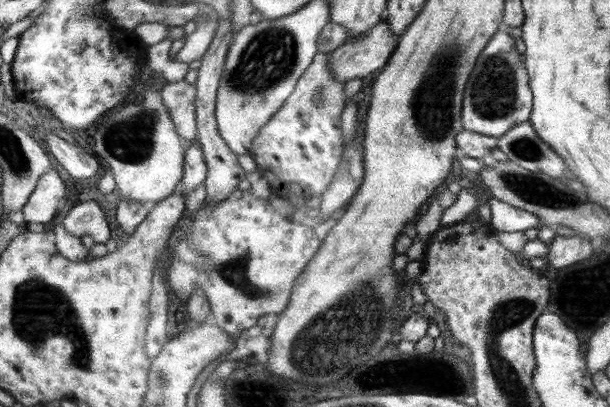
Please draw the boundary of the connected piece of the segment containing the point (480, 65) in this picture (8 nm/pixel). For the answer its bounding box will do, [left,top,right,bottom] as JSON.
[461,28,533,139]

